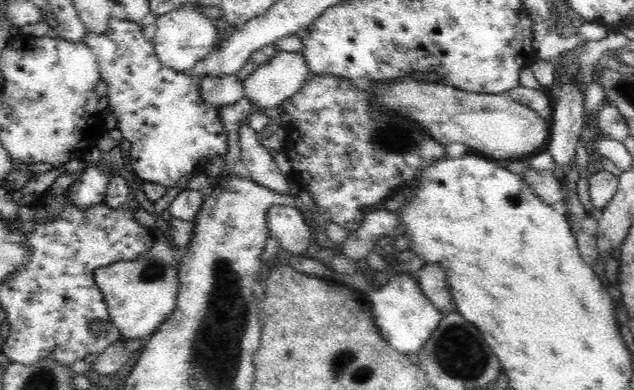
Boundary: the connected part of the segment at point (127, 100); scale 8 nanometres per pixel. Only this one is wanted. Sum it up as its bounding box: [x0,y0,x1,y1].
[83,18,228,188]

